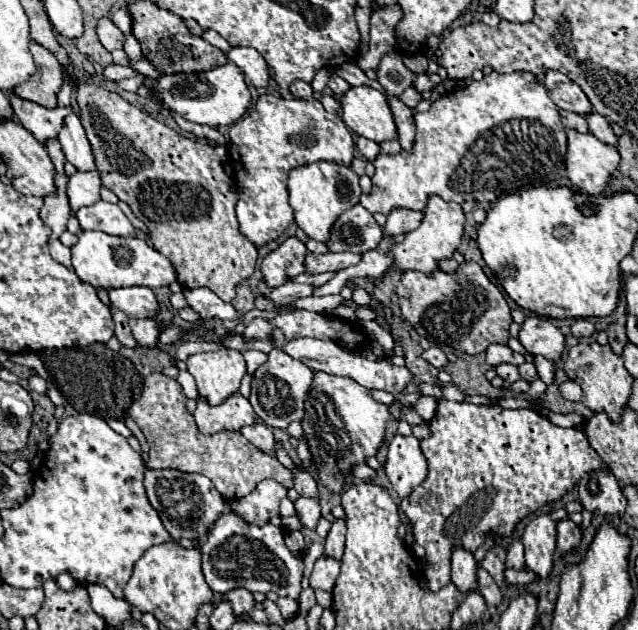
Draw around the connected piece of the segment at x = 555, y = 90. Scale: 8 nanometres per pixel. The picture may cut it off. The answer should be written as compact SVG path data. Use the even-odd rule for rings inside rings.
M546 71L546 91L550 99L558 105L558 109L566 109L578 115L590 115L592 105L588 103L588 97L572 79L568 79L560 71Z

